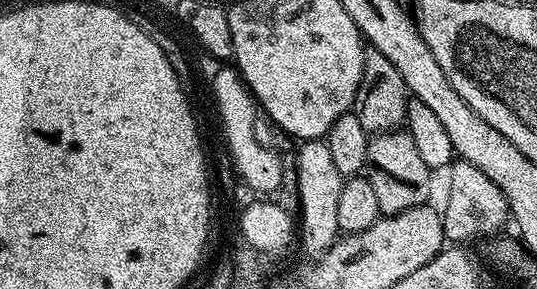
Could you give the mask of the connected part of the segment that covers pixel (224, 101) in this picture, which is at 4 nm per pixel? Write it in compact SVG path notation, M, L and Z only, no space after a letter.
M223 65L213 77L211 93L223 123L225 139L230 147L229 151L235 169L244 186L252 191L265 195L267 191L275 190L283 179L283 165L278 155L269 148L261 145L255 135L255 101L242 76L232 66Z

